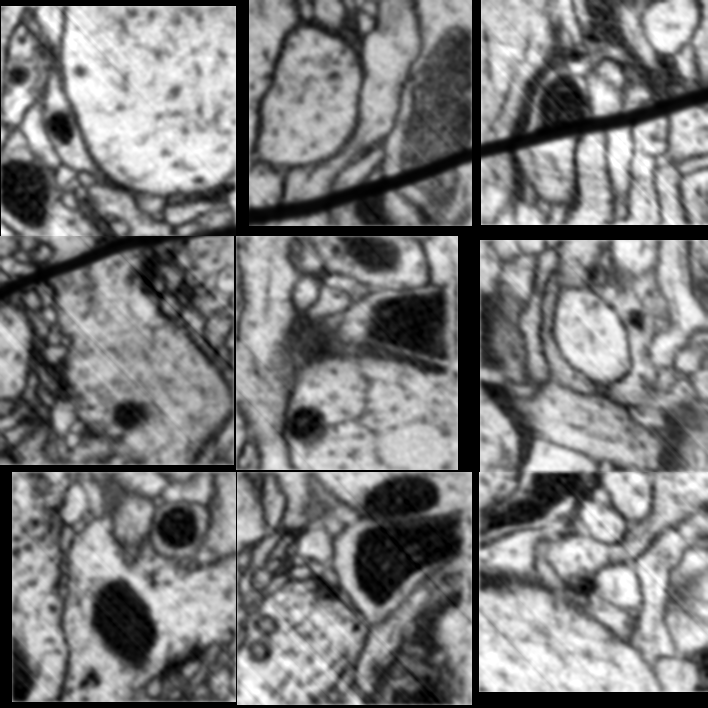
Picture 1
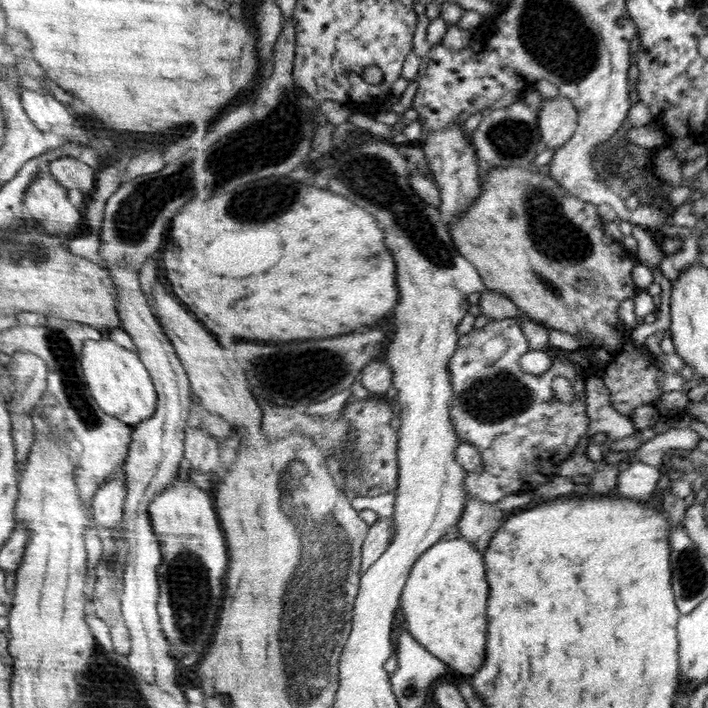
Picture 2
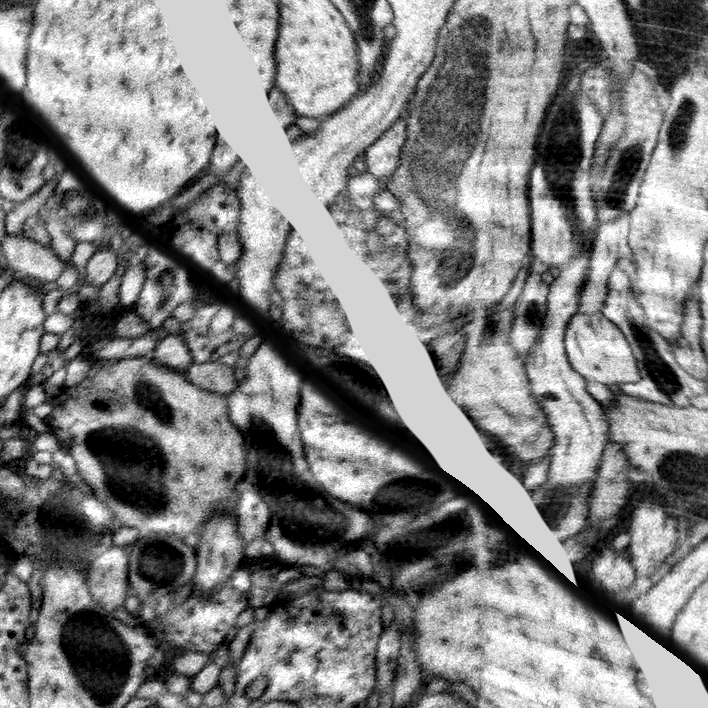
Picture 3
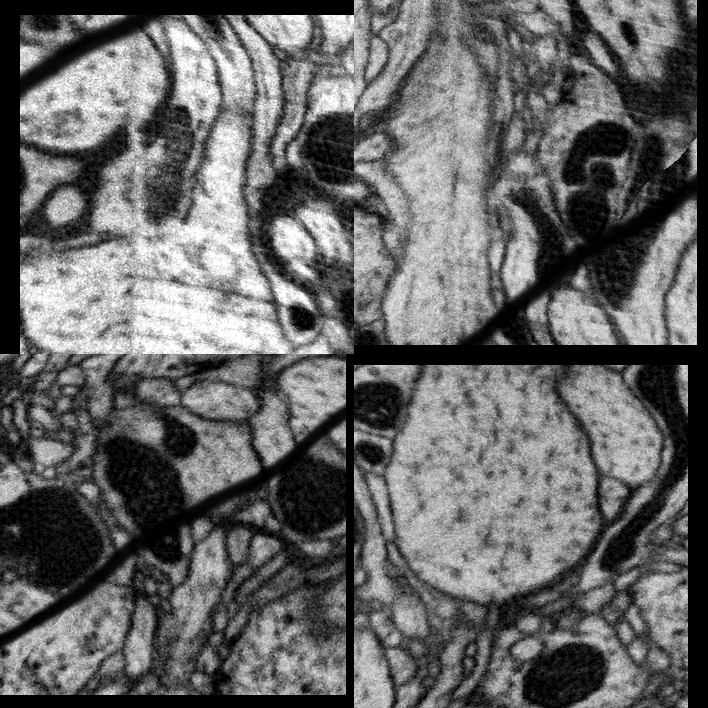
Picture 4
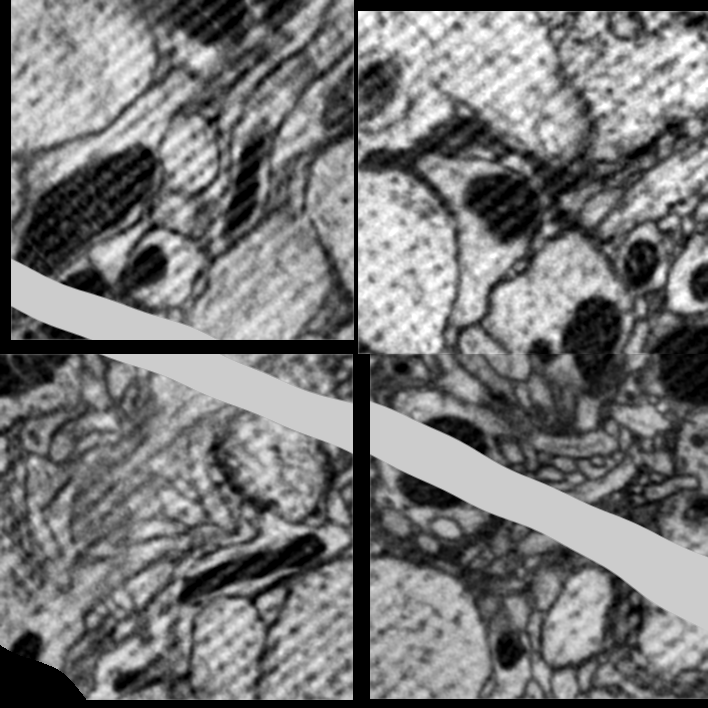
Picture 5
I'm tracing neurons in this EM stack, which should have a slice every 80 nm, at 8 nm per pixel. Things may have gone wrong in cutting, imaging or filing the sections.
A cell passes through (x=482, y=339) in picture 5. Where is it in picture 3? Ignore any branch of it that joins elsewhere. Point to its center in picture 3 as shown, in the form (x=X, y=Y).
(x=211, y=376)

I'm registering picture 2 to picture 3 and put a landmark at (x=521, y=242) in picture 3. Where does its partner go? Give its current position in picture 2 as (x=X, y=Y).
(x=225, y=495)

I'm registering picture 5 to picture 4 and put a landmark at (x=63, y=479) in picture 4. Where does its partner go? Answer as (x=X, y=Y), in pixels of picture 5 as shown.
(x=653, y=396)

